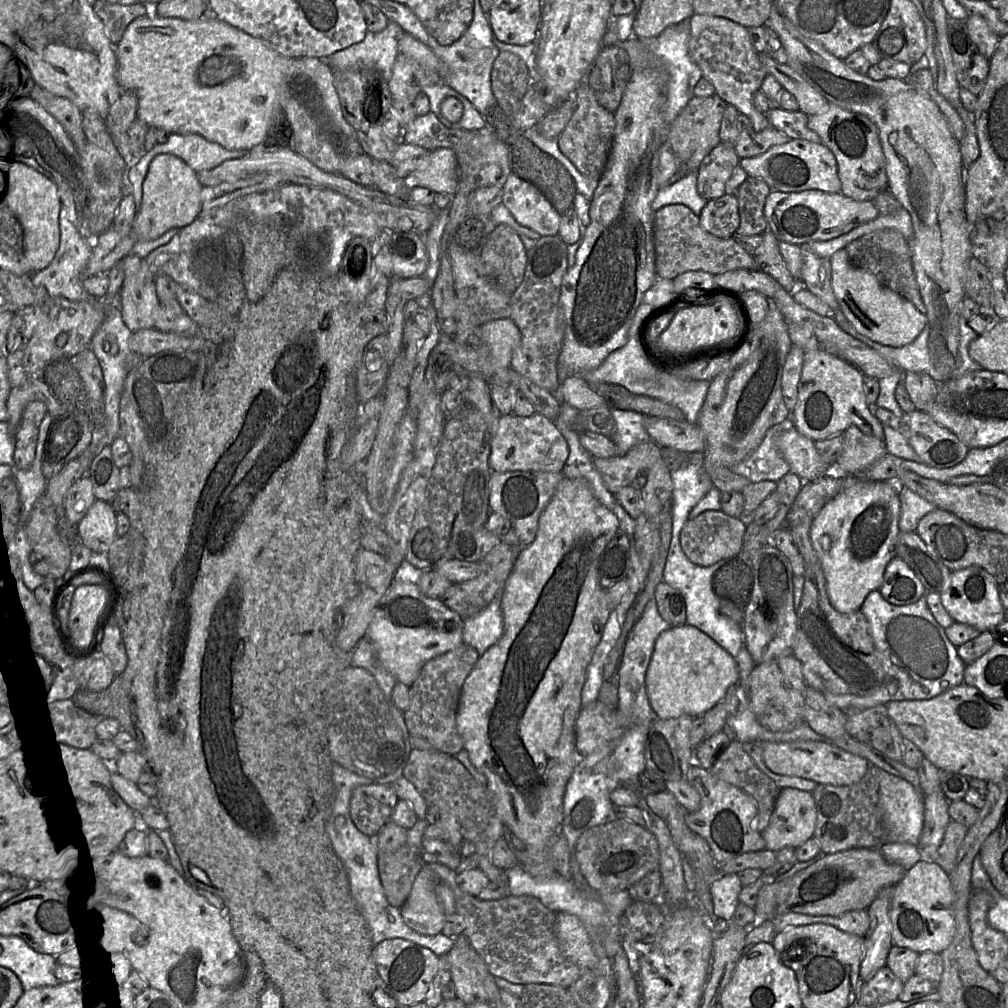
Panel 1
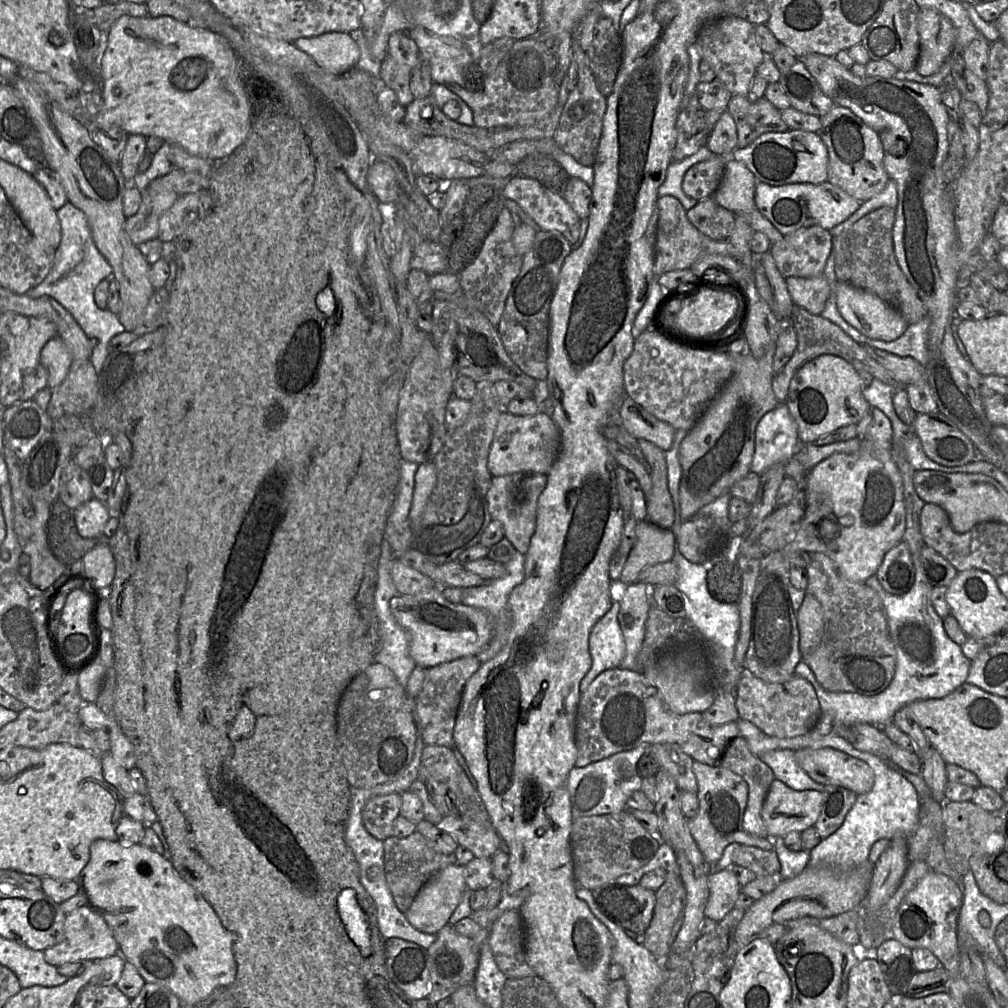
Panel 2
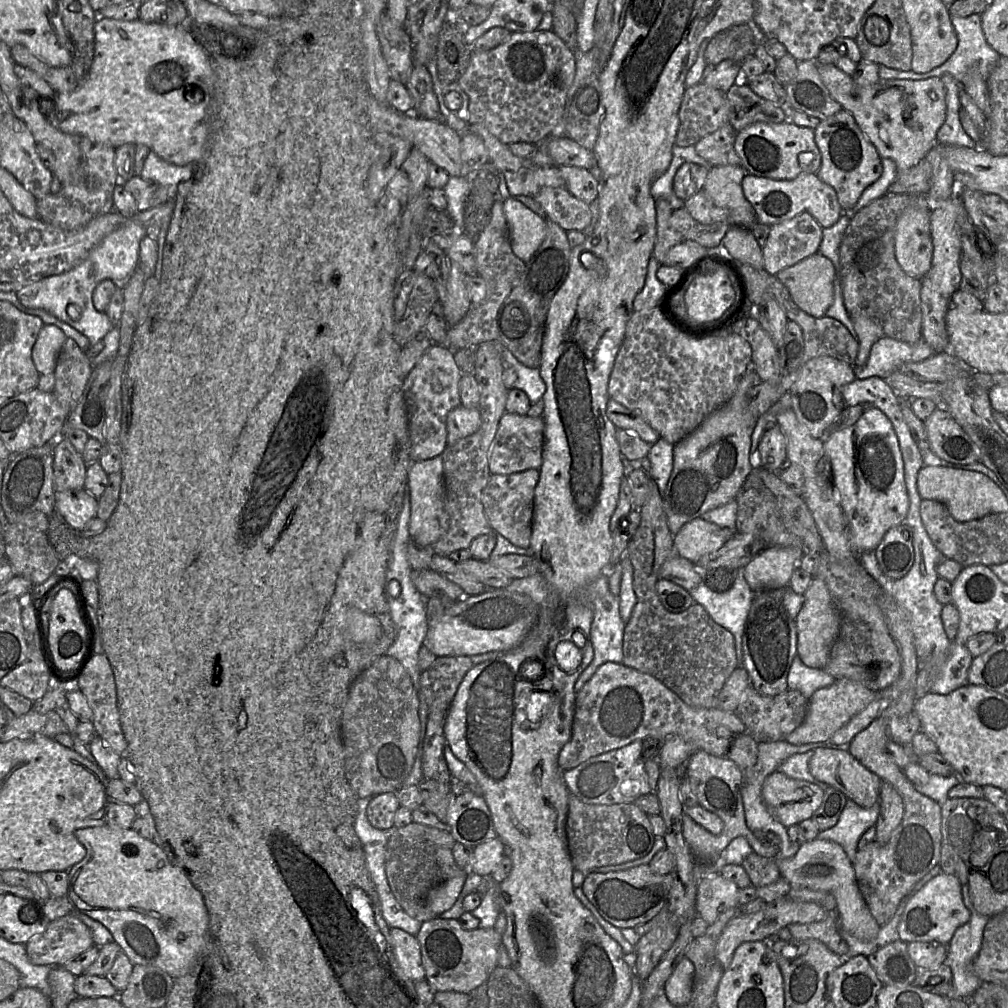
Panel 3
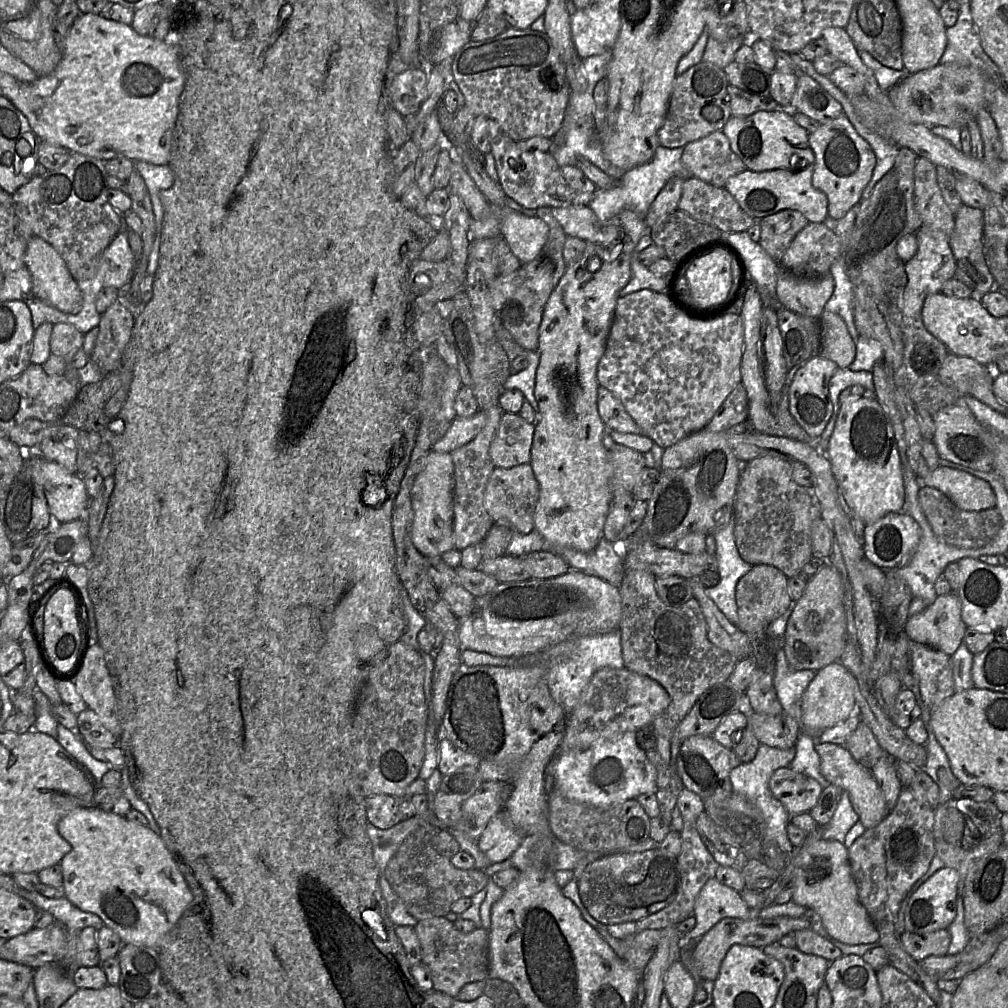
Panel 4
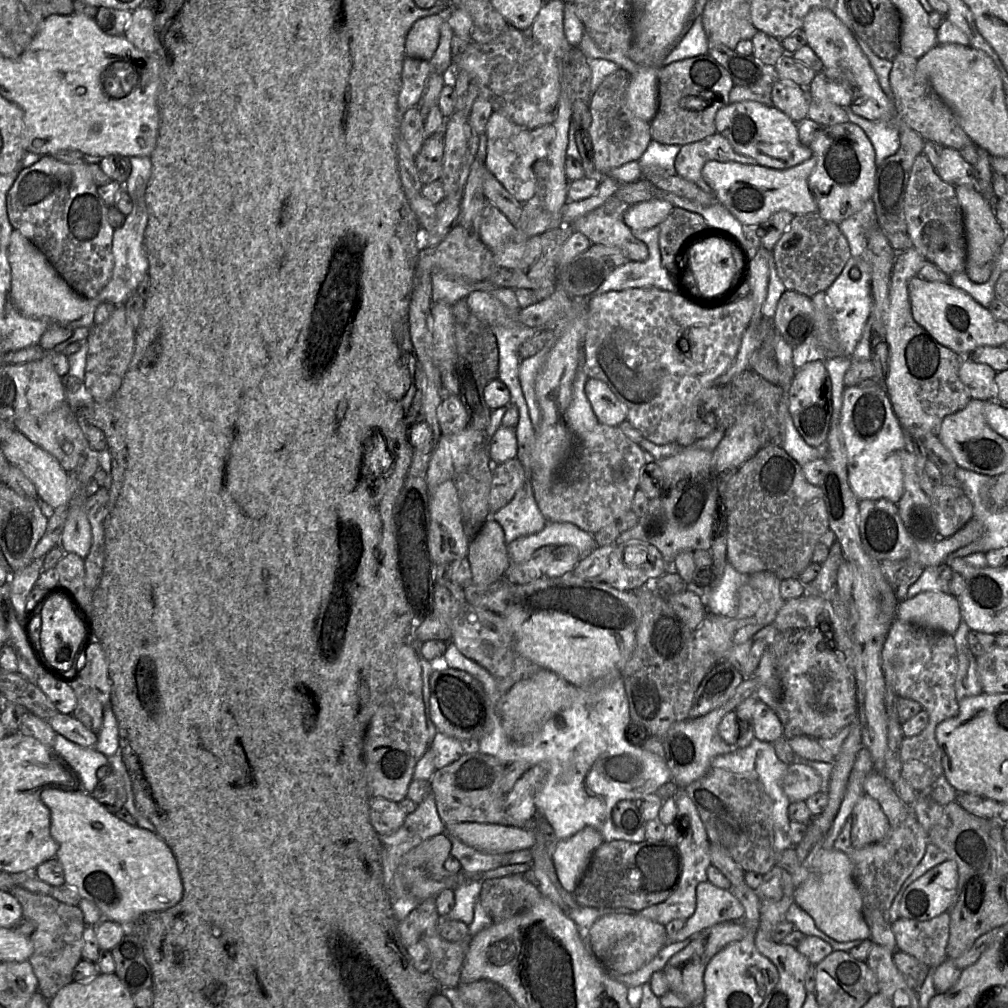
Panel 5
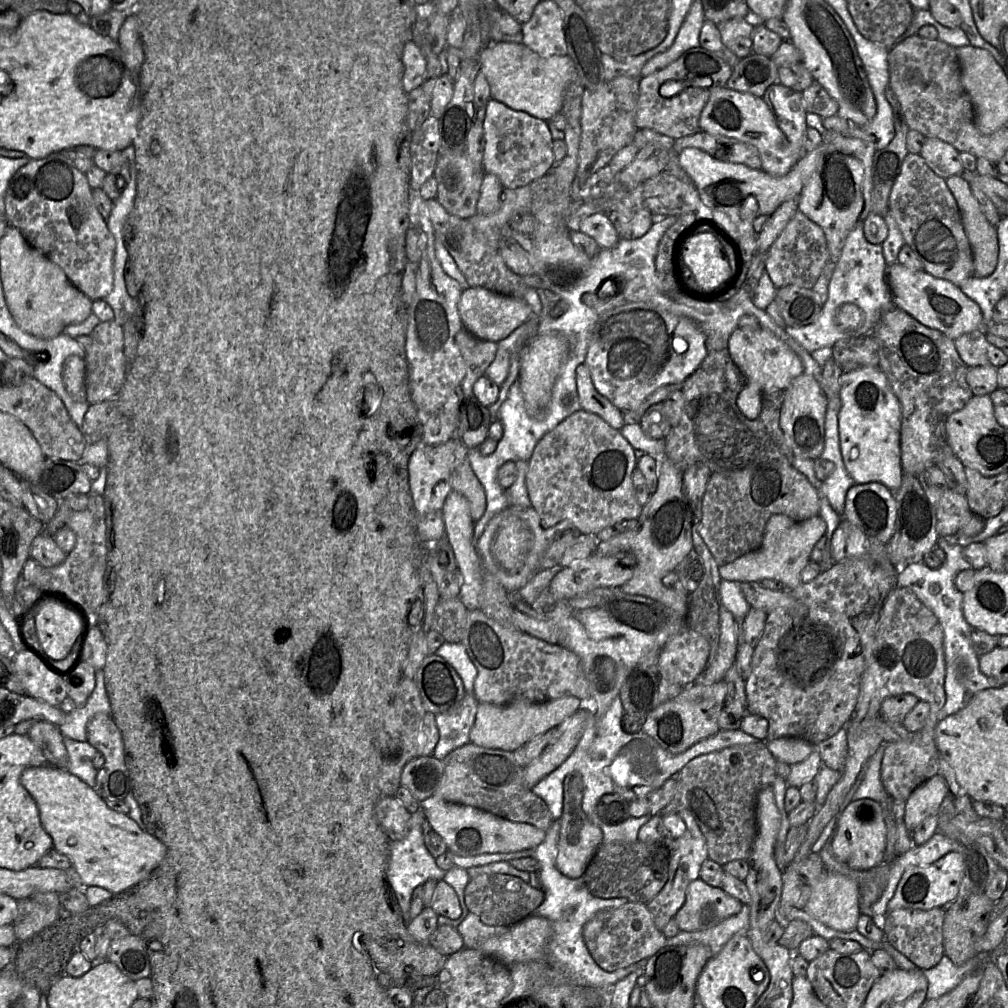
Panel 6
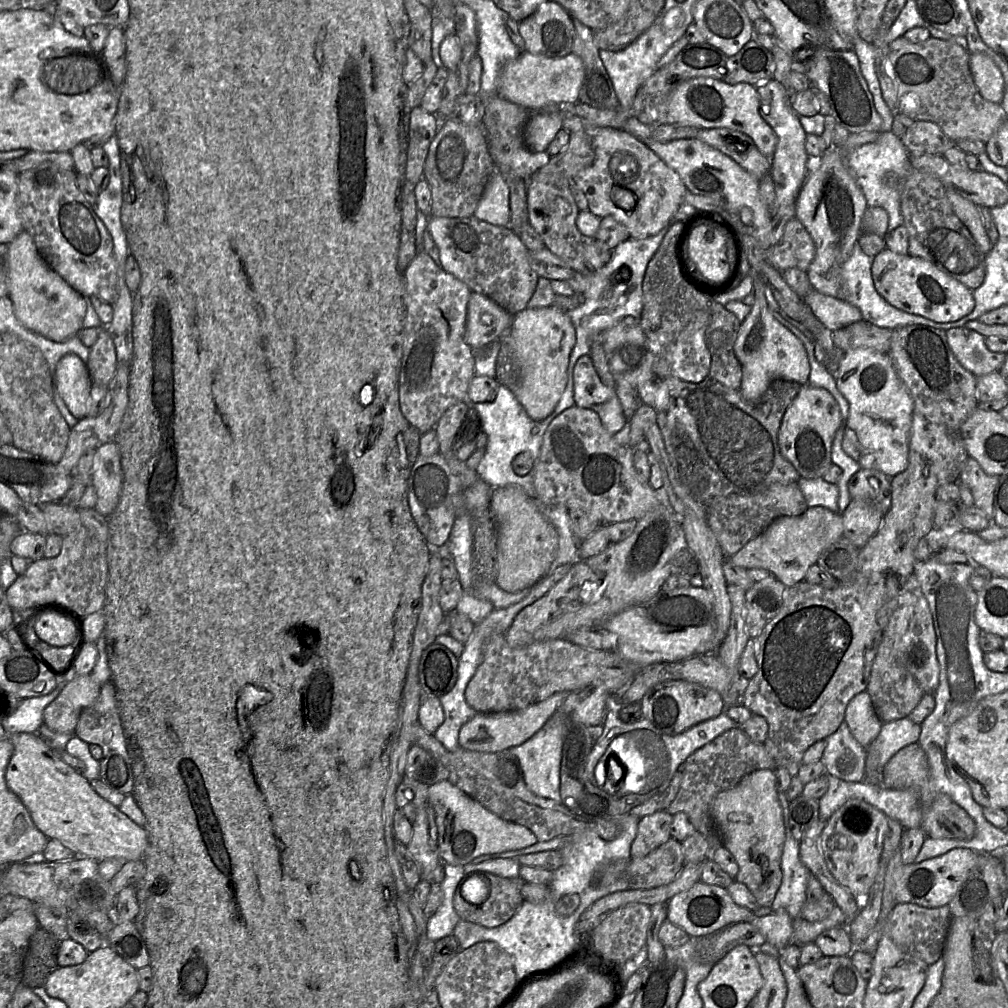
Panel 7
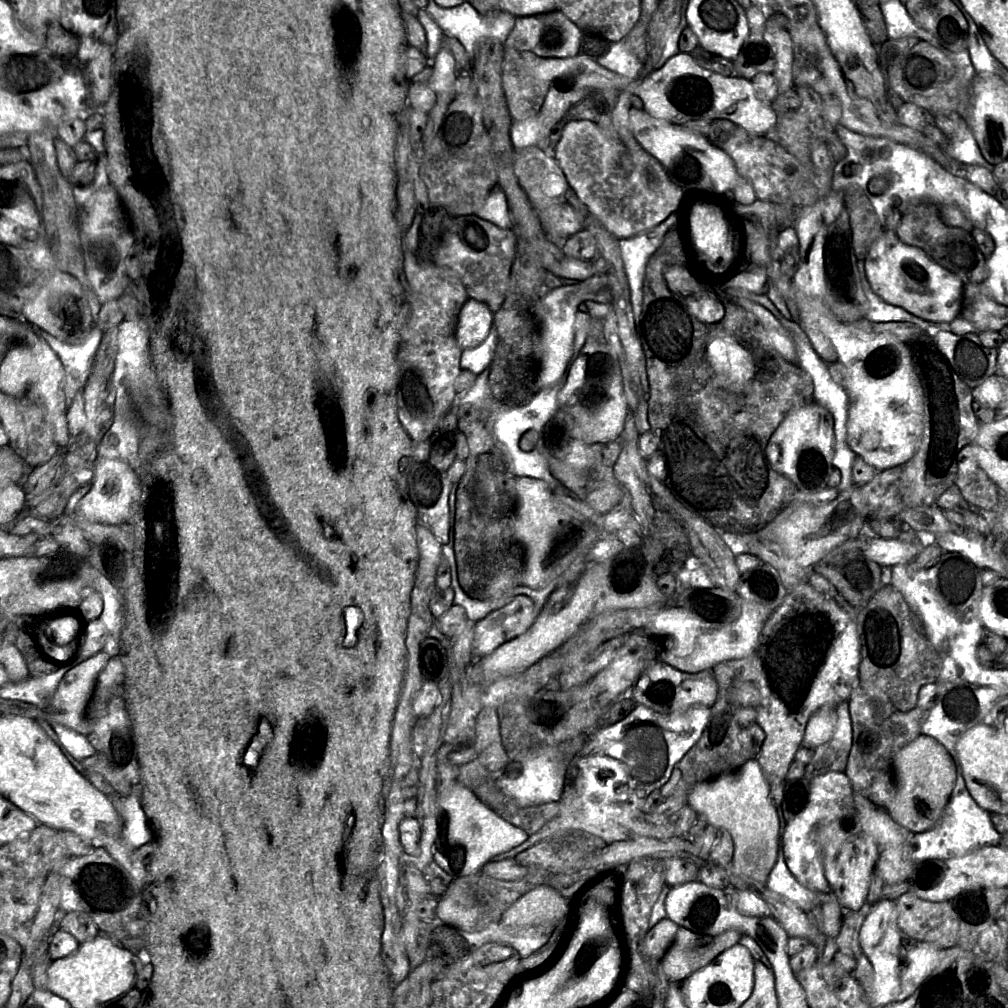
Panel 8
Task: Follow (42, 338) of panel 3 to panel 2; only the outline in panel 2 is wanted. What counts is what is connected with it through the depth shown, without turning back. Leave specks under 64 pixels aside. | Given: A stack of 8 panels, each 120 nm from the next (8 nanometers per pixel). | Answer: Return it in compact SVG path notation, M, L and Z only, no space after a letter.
M57 335L42 348L40 361L48 372L48 386L52 390L64 381L73 359L65 342Z

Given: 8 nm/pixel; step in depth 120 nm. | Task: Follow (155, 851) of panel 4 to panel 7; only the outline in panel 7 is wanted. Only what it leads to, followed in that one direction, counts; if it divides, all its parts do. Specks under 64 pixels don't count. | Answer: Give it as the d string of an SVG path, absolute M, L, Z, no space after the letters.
M16 733L9 735L8 738L14 750L5 772L6 784L24 804L35 826L48 839L59 840L77 856L96 861L109 858L120 858L125 861L143 859L148 846L148 835L144 827L138 826L117 807L98 795L90 781L66 764L58 752L37 733Z

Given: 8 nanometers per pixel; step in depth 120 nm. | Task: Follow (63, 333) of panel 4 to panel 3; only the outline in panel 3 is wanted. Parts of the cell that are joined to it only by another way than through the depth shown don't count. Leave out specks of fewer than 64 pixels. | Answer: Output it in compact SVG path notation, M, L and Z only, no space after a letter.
M67 337L57 358L52 392L70 411L80 400L92 371L91 360L85 351L72 338Z

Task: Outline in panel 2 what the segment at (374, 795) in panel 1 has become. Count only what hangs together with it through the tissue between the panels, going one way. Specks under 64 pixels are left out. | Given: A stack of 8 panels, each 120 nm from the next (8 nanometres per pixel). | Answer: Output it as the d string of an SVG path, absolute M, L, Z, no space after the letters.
M398 793L377 795L370 798L361 813L365 829L373 837L385 840L392 835L392 825L399 815L401 796Z

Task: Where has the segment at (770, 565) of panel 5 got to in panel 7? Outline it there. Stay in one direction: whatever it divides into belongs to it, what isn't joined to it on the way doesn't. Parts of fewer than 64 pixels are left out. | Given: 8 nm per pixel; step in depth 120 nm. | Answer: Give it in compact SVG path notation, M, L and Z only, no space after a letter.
M797 482L774 483L756 493L732 493L715 498L706 505L706 518L724 556L730 558L751 539L761 534L775 518L798 516L807 508L807 502Z

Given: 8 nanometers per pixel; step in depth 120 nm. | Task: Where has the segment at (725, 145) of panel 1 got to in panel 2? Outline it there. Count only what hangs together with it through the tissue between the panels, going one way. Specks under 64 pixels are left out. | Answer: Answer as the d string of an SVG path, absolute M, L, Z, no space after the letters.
M718 155L696 163L684 175L684 193L699 201L713 196L724 175L726 157Z

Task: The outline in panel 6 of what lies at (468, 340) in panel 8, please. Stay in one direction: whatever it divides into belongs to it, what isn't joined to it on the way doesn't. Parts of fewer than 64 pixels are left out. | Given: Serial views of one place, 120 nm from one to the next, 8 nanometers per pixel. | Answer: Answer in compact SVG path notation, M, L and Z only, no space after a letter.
M482 287L463 289L458 301L458 311L463 329L478 339L493 342L508 337L533 314L531 306L523 298L500 295Z

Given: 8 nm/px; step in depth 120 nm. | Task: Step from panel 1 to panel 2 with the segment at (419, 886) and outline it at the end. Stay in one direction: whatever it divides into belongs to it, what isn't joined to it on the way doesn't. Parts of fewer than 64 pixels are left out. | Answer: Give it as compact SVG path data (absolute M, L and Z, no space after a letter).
M454 863L436 873L418 892L405 913L417 930L437 934L449 924L449 918L467 889L463 865Z

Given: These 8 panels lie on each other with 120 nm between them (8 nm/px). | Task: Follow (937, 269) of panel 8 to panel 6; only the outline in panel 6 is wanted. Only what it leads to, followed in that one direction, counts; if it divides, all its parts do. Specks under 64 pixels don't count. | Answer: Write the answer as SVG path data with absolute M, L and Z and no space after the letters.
M896 262L887 267L887 283L896 307L924 326L943 333L951 340L954 341L976 330L985 332L986 323L978 304L966 296L960 287L951 282L936 278L924 270L910 270Z

